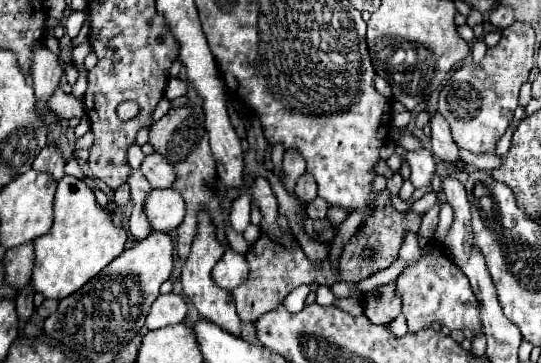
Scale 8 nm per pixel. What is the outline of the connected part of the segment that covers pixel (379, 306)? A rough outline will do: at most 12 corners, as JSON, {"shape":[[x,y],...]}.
{"shape":[[394,283],[378,287],[380,301],[366,301],[364,315],[386,325],[400,315]]}

